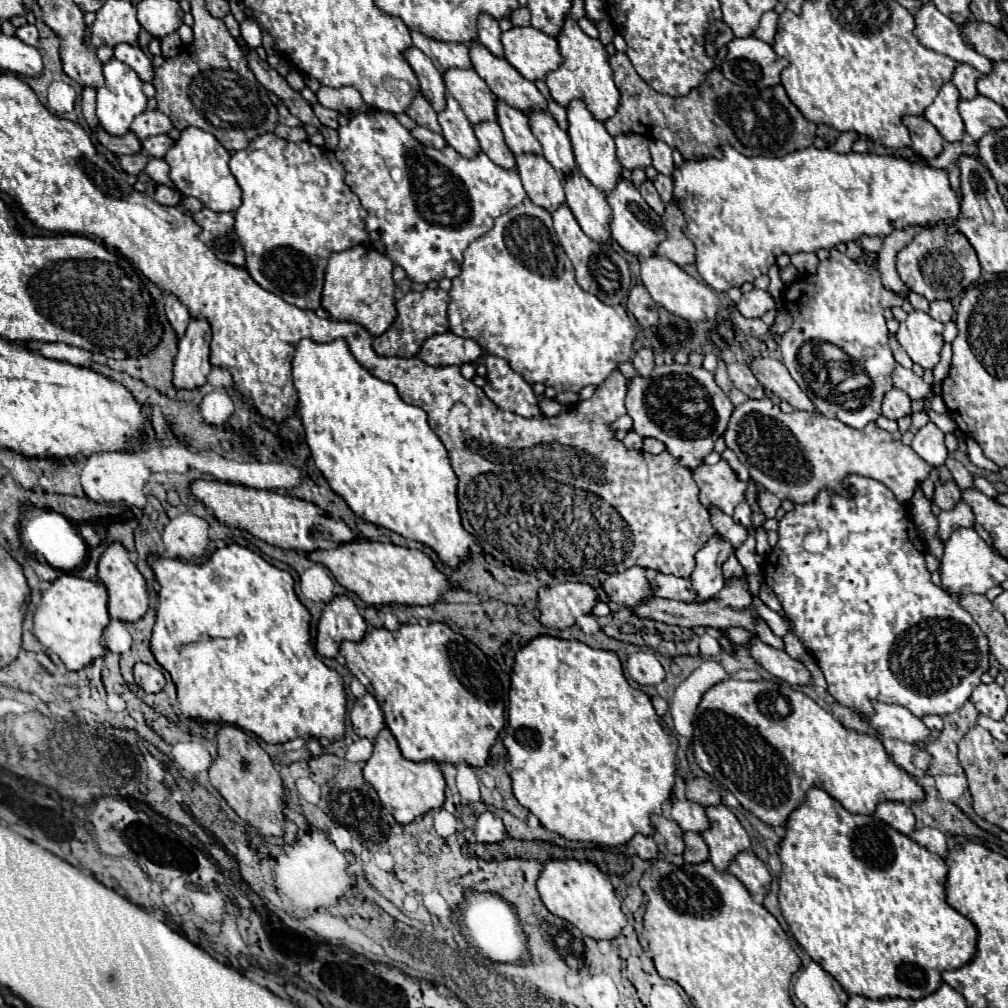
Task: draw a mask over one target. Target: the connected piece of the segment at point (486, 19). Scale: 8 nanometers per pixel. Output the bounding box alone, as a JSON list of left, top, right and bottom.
[477,13,503,57]

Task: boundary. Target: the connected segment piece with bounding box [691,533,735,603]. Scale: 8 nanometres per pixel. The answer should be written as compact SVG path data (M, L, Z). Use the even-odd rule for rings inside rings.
M713 535L697 553L697 567L693 571L693 587L697 591L697 601L707 601L717 595L725 583L721 565L733 553L733 545L723 535Z

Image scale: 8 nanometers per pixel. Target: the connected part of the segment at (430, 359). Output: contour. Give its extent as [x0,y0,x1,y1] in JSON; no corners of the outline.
[417,331,483,365]

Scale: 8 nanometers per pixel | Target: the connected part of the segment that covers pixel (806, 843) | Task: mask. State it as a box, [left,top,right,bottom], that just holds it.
[779,789,977,999]

